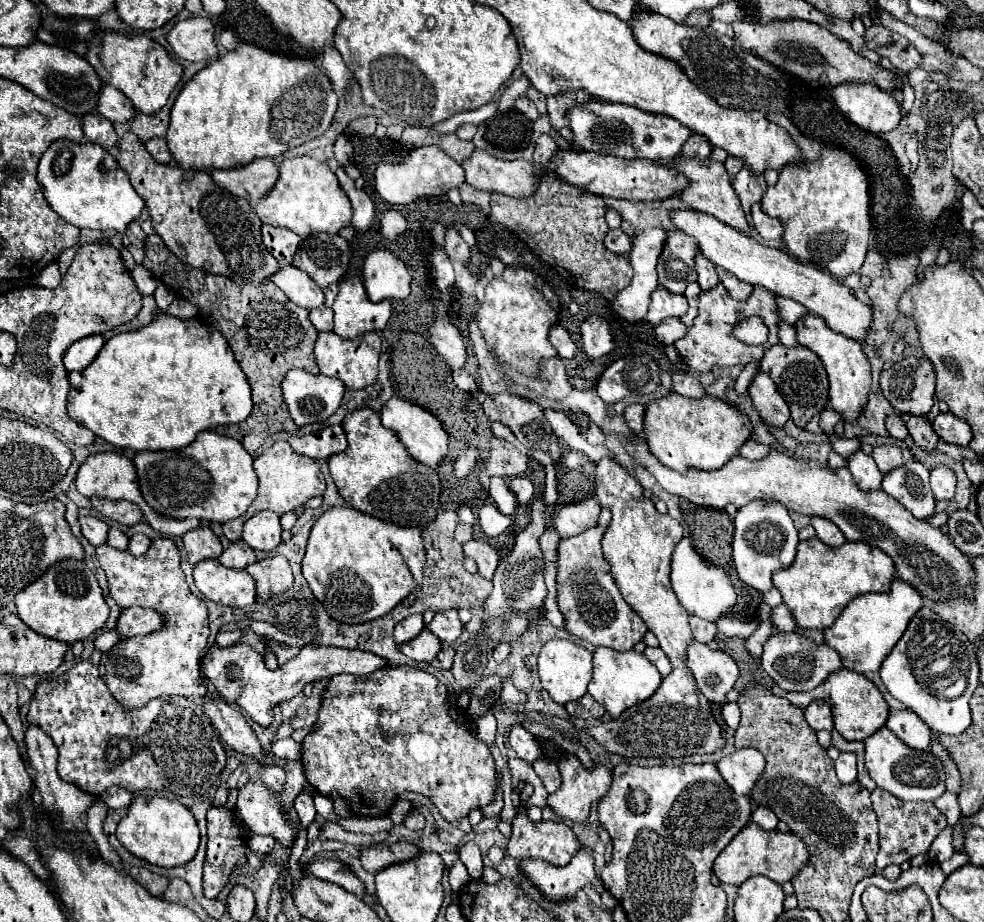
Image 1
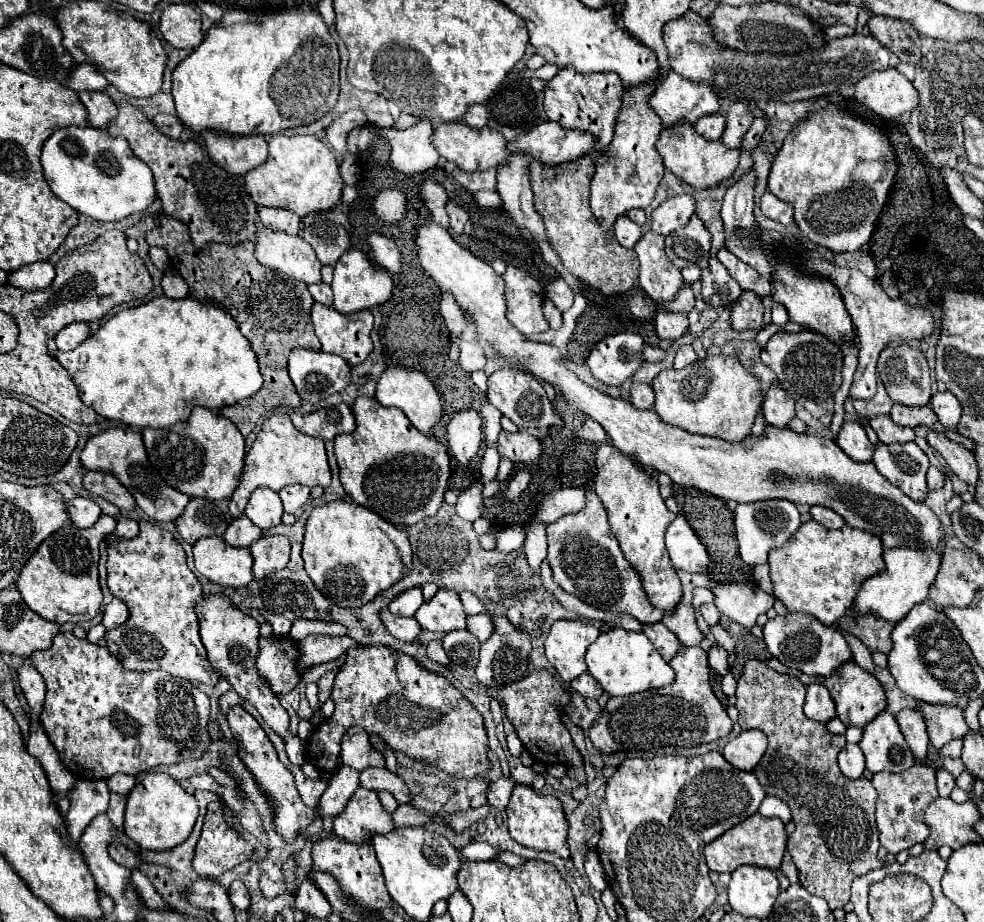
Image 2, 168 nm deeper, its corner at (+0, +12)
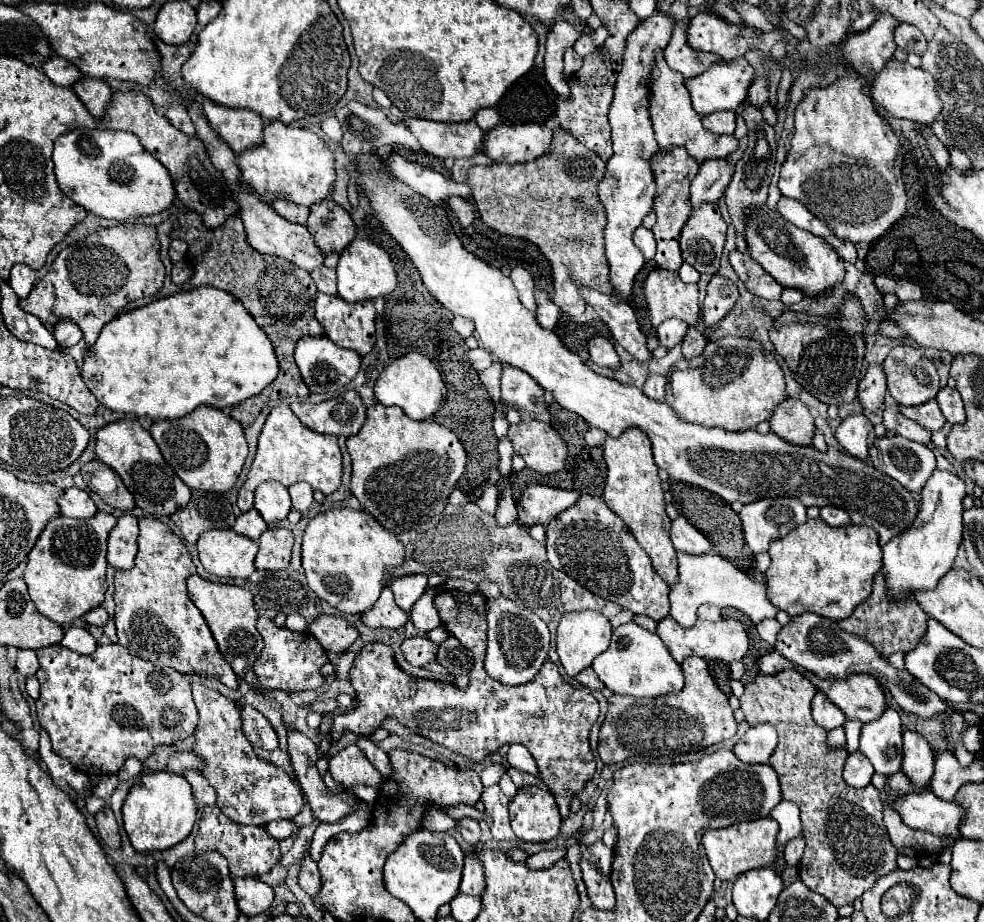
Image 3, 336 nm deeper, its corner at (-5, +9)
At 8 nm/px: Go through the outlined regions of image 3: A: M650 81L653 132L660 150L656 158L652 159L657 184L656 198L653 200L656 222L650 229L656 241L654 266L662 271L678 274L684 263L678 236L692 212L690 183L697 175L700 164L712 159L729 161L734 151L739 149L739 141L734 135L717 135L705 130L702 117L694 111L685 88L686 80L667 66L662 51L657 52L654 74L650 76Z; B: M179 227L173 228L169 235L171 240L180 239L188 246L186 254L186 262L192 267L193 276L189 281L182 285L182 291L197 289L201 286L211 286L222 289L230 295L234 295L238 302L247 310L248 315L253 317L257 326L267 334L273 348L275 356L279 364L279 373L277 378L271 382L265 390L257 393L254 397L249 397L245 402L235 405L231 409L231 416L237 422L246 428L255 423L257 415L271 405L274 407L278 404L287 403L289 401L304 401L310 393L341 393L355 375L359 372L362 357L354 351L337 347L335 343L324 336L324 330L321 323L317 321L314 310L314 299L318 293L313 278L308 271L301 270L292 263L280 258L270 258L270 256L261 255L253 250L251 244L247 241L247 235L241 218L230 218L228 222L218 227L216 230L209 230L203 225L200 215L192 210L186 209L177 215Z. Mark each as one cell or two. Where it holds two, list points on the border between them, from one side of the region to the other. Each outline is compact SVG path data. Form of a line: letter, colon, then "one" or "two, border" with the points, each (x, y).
A: two, border (660, 152), (666, 153), (672, 148), (682, 147), (698, 165)
B: two, border (323, 336), (304, 336), (295, 344), (293, 350), (294, 363), (302, 381), (310, 392)

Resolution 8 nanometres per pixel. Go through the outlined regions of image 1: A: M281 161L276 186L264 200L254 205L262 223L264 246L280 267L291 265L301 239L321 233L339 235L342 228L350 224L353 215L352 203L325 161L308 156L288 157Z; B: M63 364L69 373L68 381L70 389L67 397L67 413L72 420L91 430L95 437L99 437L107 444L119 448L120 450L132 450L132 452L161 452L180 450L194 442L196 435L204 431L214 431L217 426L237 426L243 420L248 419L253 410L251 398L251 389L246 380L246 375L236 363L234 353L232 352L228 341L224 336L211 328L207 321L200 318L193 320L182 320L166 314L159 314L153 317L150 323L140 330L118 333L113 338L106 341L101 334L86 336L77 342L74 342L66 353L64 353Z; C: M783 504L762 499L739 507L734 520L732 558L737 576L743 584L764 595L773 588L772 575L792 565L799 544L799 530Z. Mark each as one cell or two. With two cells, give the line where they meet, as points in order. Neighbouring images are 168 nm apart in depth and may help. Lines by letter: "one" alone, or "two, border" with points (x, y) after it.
A: two, border (262, 224), (285, 227), (293, 231), (300, 239)
B: two, border (107, 341), (86, 367), (69, 373)
C: one

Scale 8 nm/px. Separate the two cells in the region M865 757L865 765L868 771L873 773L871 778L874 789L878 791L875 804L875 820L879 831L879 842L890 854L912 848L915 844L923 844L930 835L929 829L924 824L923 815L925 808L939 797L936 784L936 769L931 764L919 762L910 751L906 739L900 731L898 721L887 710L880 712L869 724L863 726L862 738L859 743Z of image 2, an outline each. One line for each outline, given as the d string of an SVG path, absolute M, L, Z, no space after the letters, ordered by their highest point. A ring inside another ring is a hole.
M887 710L880 712L869 724L863 726L859 746L865 757L866 769L873 774L883 771L900 773L920 763L912 755L912 751L910 751L910 747L908 747L906 739L902 735L902 731L900 731L898 721Z
M931 764L912 766L900 773L888 771L873 774L871 778L874 789L878 791L875 804L875 820L879 831L879 842L890 854L912 848L915 844L923 844L930 835L924 824L925 808L939 797L936 784L936 769Z

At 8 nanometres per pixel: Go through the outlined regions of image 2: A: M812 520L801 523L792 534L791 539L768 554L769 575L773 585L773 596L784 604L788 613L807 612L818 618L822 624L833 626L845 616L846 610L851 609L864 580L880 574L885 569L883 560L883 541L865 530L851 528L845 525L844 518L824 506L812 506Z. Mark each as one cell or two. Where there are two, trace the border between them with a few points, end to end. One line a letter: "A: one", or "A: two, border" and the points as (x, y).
A: two, border (812, 519), (830, 529), (844, 526)

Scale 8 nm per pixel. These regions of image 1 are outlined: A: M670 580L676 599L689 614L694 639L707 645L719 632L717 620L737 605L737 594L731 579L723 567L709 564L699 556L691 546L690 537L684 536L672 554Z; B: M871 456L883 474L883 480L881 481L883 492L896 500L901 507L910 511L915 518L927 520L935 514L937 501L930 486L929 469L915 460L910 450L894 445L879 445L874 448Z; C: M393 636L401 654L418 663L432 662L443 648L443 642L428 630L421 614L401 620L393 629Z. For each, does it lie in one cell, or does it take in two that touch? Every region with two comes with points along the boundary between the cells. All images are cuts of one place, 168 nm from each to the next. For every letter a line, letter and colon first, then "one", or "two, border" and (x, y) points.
A: two, border (689, 616), (695, 615), (716, 623)
B: two, border (913, 459), (898, 467), (883, 475)
C: two, border (425, 626), (412, 639), (398, 645)

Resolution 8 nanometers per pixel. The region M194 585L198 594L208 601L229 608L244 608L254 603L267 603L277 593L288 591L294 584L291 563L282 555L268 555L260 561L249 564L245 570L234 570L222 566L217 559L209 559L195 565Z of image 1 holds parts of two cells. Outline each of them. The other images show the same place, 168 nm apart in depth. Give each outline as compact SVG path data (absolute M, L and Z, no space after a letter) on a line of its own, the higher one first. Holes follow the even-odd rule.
M268 555L245 569L256 583L256 603L267 603L273 595L288 591L294 584L291 563L282 555Z
M209 559L196 564L193 572L198 594L208 601L244 609L256 603L256 583L246 569L230 569L217 559Z

